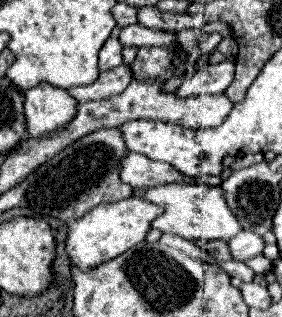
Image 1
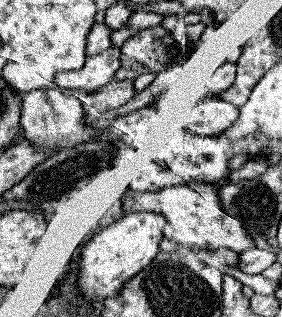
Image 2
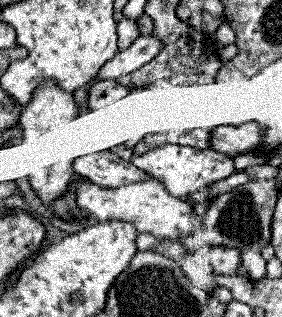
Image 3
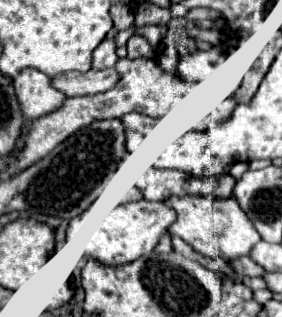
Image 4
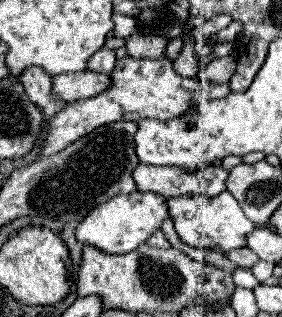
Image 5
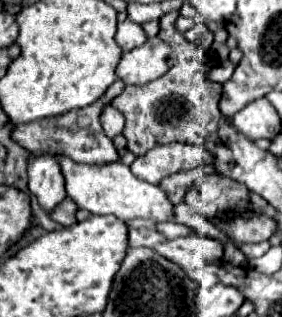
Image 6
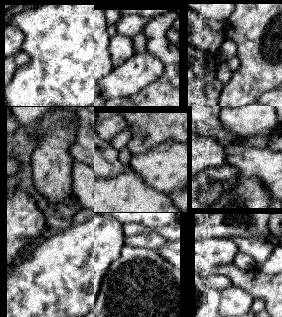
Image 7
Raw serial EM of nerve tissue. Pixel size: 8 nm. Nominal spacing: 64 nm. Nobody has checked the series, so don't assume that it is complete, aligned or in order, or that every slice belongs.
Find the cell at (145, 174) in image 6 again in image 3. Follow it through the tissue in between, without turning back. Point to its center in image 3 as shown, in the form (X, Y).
(186, 170)

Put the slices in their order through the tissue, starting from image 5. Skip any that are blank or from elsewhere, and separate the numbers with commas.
5, 4, 1, 2, 3, 7, 6

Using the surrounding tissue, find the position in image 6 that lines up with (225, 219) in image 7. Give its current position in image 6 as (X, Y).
(219, 217)

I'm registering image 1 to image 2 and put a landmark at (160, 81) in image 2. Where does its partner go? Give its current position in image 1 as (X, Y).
(178, 93)

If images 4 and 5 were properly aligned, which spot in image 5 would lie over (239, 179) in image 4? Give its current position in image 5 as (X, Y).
(231, 173)

